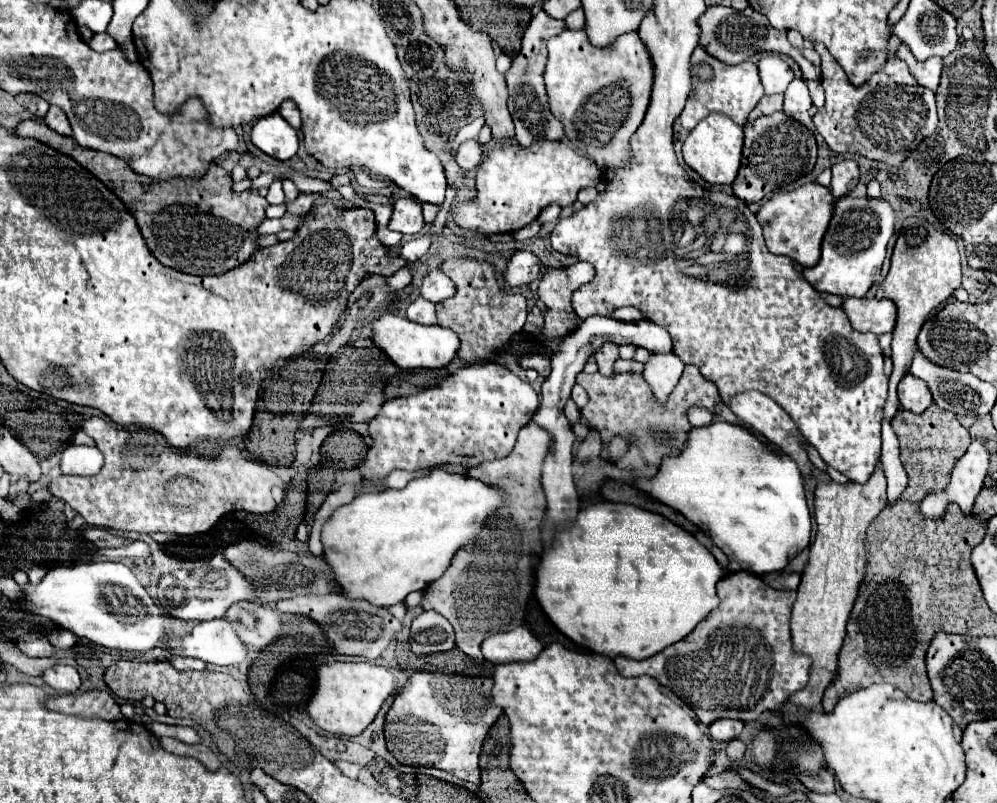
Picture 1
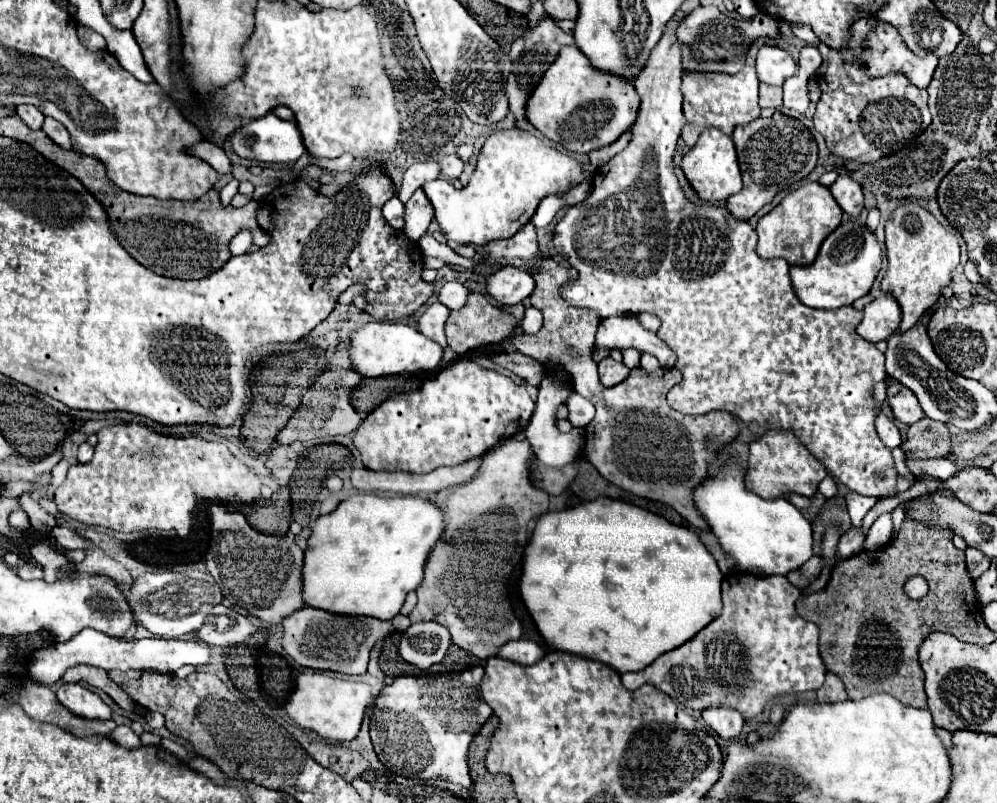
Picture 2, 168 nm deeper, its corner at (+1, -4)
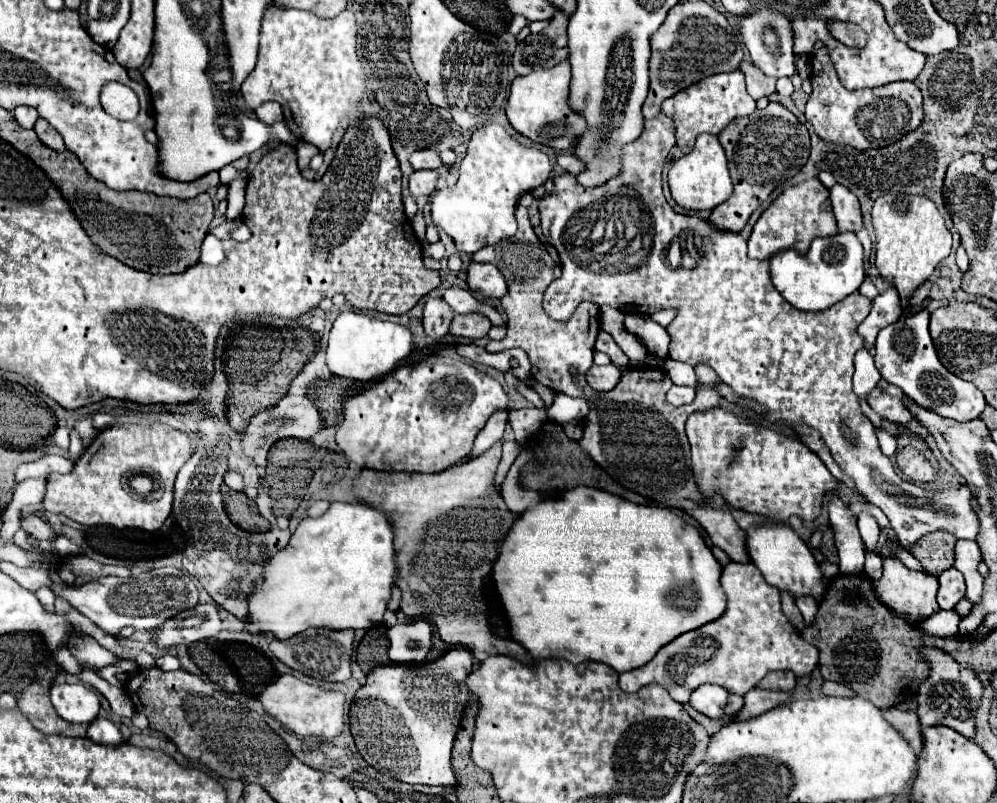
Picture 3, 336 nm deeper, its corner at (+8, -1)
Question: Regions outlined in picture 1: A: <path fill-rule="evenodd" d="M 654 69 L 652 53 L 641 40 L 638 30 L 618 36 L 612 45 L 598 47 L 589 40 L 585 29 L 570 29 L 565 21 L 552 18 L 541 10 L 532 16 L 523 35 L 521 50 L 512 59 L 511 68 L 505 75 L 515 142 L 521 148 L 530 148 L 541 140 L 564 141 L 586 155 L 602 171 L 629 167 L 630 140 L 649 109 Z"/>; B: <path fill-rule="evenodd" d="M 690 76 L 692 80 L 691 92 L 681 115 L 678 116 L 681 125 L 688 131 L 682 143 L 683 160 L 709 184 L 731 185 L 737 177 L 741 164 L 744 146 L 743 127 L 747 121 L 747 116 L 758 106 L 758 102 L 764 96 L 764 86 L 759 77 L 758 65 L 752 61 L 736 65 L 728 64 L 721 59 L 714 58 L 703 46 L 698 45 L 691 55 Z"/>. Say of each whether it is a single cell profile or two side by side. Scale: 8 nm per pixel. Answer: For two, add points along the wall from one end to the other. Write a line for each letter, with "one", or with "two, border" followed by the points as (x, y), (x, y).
A: two, border (566, 27), (546, 41), (547, 57), (542, 73), (549, 110), (562, 124), (566, 141)
B: two, border (743, 125), (737, 123), (726, 113), (712, 111), (688, 131)

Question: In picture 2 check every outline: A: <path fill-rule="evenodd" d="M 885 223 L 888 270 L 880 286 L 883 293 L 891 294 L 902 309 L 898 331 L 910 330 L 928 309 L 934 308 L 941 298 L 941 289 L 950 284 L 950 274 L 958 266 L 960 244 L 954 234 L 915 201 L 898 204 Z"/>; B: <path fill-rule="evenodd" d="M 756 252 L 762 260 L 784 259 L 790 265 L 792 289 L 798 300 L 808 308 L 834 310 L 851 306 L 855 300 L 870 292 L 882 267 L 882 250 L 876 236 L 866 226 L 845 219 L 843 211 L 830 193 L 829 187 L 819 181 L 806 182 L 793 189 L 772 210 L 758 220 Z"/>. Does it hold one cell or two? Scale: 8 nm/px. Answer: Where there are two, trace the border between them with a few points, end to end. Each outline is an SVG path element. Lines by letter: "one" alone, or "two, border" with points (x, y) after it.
A: one
B: two, border (844, 218), (821, 242), (815, 257), (809, 264), (790, 265)

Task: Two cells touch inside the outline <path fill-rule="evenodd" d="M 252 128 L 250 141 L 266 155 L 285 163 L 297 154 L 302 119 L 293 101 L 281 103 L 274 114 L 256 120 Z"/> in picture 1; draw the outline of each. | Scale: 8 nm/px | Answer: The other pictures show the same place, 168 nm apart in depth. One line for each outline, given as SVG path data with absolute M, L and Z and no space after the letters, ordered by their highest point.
M286 101L281 103L280 107L276 110L288 124L299 133L302 131L302 119L299 108L293 101Z
M277 111L256 120L252 128L250 141L266 155L285 163L297 154L298 133Z

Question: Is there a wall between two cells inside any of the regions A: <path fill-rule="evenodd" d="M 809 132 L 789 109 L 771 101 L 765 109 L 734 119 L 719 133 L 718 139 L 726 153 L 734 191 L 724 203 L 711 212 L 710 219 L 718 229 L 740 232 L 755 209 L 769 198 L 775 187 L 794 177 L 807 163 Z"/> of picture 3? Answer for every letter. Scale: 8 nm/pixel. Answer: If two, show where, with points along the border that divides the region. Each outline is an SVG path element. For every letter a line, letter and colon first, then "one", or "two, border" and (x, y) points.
A: one

